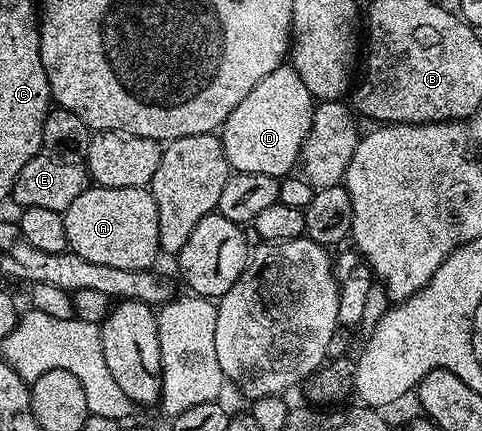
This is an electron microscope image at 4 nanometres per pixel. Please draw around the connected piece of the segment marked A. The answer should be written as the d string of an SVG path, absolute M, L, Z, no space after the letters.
M89 186L81 194L77 194L77 198L73 198L71 205L62 214L65 222L65 238L67 239L68 249L81 254L81 258L86 258L88 262L98 262L101 266L118 266L121 270L151 270L156 267L155 259L161 256L159 247L159 211L157 210L157 202L153 198L153 194L146 187L113 189Z

